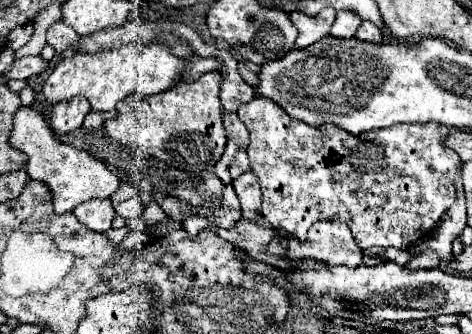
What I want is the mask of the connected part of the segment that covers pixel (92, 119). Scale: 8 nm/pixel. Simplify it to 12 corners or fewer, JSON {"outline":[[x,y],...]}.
{"outline":[[88,112],[84,118],[86,128],[98,128],[116,112]]}

